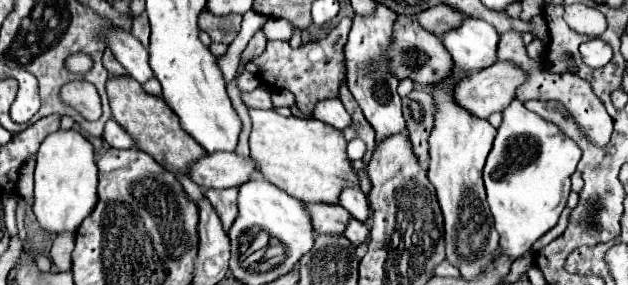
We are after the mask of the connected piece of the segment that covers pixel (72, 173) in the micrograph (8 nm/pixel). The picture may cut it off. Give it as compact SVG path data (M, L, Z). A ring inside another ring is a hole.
M58 130L42 142L38 150L38 162L34 172L34 214L40 226L50 234L60 232L76 232L80 222L94 210L96 206L96 162L94 162L94 146L76 130Z

